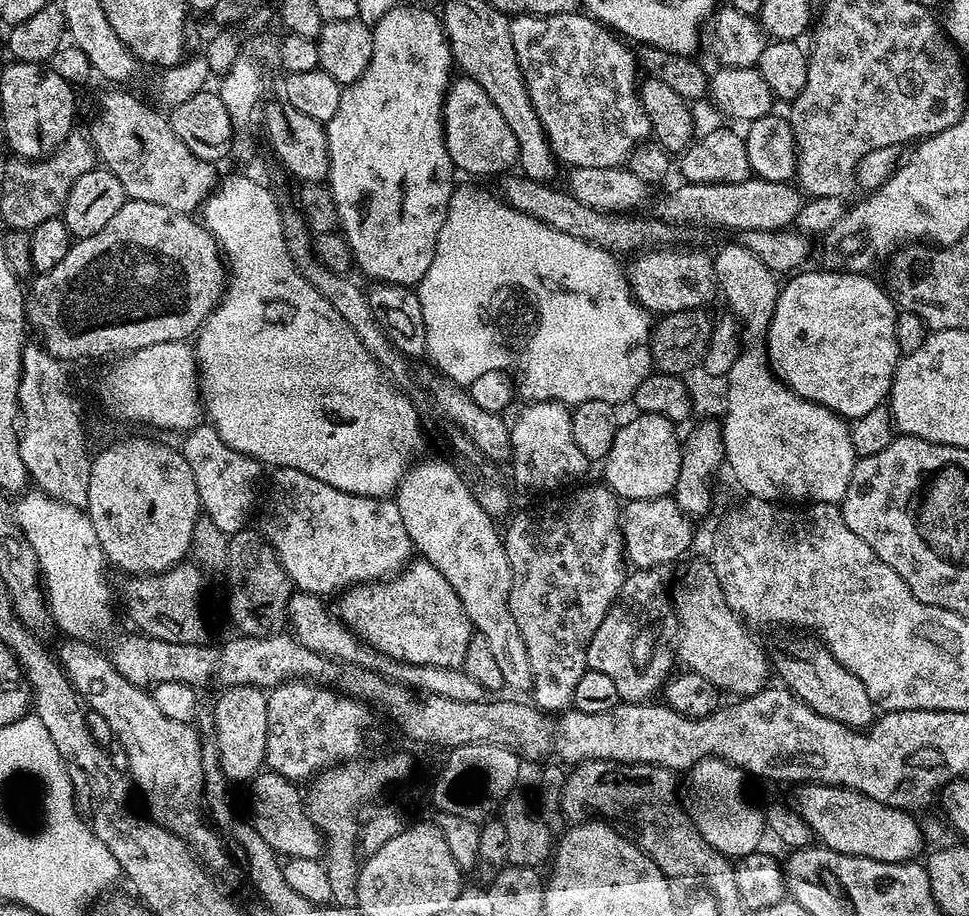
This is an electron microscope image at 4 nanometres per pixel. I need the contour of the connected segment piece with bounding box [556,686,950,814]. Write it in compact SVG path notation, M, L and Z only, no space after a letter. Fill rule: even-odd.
M769 686L764 688L758 694L753 696L745 696L737 699L736 704L727 706L721 706L716 711L711 712L708 716L695 717L695 716L683 716L680 712L675 712L674 709L668 707L662 702L645 702L643 704L629 704L627 702L621 702L613 706L610 710L606 710L603 714L582 714L575 710L569 710L559 717L560 729L556 732L556 752L564 760L569 760L569 765L575 766L583 764L585 760L613 760L615 764L657 764L660 768L667 768L673 773L679 774L683 770L691 770L696 764L703 760L718 759L724 761L724 763L732 765L735 768L740 768L741 771L752 776L765 776L768 780L796 780L795 782L819 782L821 784L833 784L839 788L849 788L855 792L861 792L866 794L866 798L874 798L874 802L882 802L886 806L894 806L898 810L903 812L911 812L913 814L921 814L927 810L931 804L937 803L940 792L943 790L942 778L914 778L914 774L946 774L946 760L940 764L940 758L936 758L936 754L948 754L950 752L944 752L942 746L936 746L936 742L942 742L942 730L938 730L934 726L928 726L928 720L926 716L942 716L942 710L906 710L905 712L884 712L869 727L867 730L860 731L855 728L848 727L842 722L831 720L828 717L823 717L822 714L818 714L814 709L802 701L795 695L795 693L788 690L784 686ZM922 764L928 764L928 770L922 772Z

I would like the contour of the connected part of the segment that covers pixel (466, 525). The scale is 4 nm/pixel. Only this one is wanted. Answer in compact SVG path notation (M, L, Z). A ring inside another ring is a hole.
M424 460L413 463L400 481L400 487L394 493L398 510L402 514L402 526L406 526L406 534L410 534L412 547L423 559L431 564L454 586L454 594L462 602L472 627L490 645L494 659L502 670L502 678L510 689L531 689L530 658L526 654L526 642L522 642L522 634L518 634L518 626L514 622L514 614L510 614L510 562L506 554L504 537L501 529L496 529L497 521L480 505L477 493L468 489L466 481L459 472L444 460Z

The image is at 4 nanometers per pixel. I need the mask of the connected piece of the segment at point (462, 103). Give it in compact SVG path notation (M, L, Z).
M467 78L453 79L444 95L444 141L453 169L460 171L461 168L472 176L499 177L515 169L520 158L518 138L514 138L510 126L506 126L506 118L502 118L498 106L490 102L490 94L486 94L478 82Z

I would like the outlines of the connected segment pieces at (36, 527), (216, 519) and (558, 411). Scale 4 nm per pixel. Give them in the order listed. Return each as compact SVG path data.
M39 490L25 491L17 500L20 501L14 504L14 519L38 558L40 579L46 593L48 609L52 611L53 625L59 631L61 628L65 632L63 635L68 638L88 638L92 631L106 631L112 624L112 592L104 581L106 557L100 549L98 534L94 534L94 526L87 511L64 504Z
M205 424L195 428L193 427L183 437L185 440L184 444L181 443L180 449L186 462L190 463L195 489L199 492L201 509L223 533L231 536L243 531L251 514L253 517L262 490L260 482L264 471L263 465L251 456L243 455L240 451L234 451L232 447L226 446L212 425Z
M537 400L525 403L523 407L516 421L513 419L510 424L510 464L516 467L517 478L528 488L556 488L552 490L560 490L576 482L571 480L578 479L590 468L590 461L582 450L578 450L578 442L574 442L569 405L561 404L559 400Z

